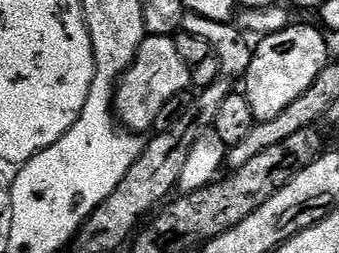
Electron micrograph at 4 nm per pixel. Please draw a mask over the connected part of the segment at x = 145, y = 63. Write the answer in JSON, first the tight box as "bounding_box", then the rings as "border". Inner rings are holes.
{"bounding_box":[114,35,192,135],"border":[[[151,35],[145,36],[144,41],[138,47],[138,51],[136,52],[136,57],[132,60],[132,66],[126,70],[118,79],[118,84],[114,89],[114,113],[118,118],[119,124],[123,126],[125,130],[131,131],[137,135],[144,135],[144,132],[147,129],[151,130],[153,126],[156,124],[156,120],[158,119],[158,111],[162,111],[162,107],[166,107],[166,103],[170,103],[170,99],[174,99],[175,97],[181,96],[185,91],[184,88],[189,88],[192,85],[192,76],[190,75],[190,71],[186,67],[186,63],[182,63],[182,55],[178,55],[178,47],[176,46],[175,40],[172,37],[153,37]]]}

